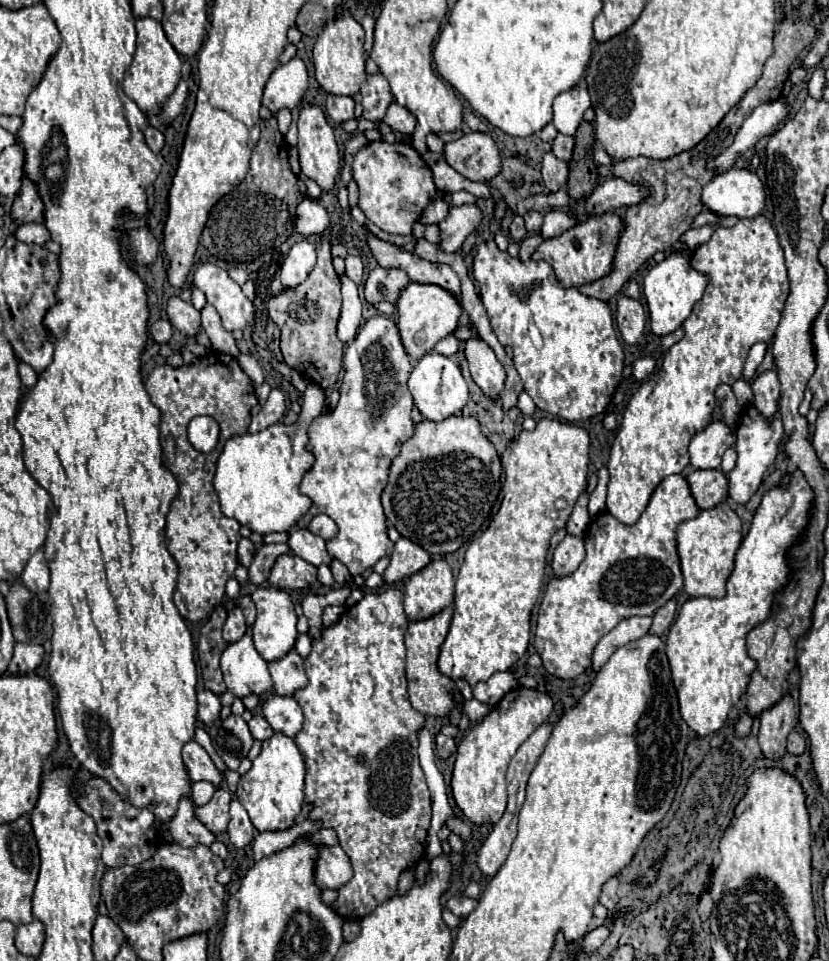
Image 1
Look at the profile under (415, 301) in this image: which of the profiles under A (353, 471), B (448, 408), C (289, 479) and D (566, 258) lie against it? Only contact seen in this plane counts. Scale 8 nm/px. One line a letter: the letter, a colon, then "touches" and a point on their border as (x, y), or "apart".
A: touches (403, 344)
B: touches (423, 355)
C: apart
D: apart

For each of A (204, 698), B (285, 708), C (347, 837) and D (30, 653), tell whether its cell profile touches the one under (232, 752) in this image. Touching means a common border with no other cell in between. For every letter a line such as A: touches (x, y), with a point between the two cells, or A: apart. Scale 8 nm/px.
A: touches (212, 722)
B: apart
C: apart
D: apart

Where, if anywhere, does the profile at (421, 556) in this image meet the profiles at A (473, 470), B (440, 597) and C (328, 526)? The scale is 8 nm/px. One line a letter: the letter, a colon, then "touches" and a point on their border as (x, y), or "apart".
A: touches (420, 545)
B: touches (417, 572)
C: apart

